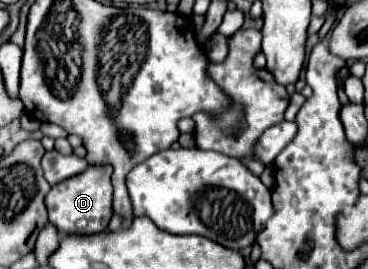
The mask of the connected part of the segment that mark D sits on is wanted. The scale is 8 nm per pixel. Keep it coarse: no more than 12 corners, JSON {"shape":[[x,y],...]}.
{"shape":[[110,166],[46,194],[60,234],[98,234],[112,218]]}

